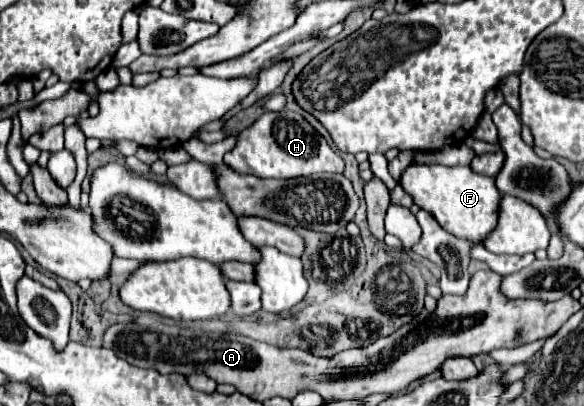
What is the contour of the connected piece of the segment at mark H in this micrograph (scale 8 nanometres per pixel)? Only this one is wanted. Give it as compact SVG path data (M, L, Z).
M286 110L264 112L252 126L242 130L236 148L224 154L224 164L238 174L278 180L344 170L344 160L328 146L328 142L300 114Z

